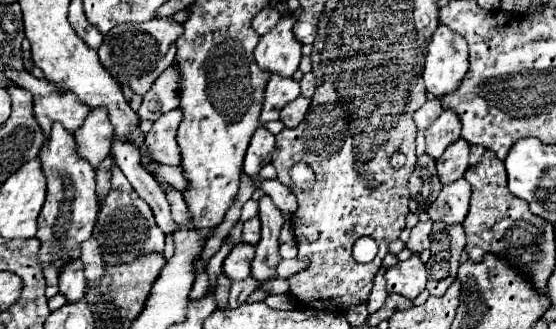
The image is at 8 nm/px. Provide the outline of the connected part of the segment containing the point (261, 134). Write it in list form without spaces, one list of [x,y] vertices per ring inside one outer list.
[[[260,125],[250,139],[250,145],[244,157],[244,173],[258,175],[258,169],[262,169],[262,165],[270,161],[272,149],[274,149],[274,135]]]

